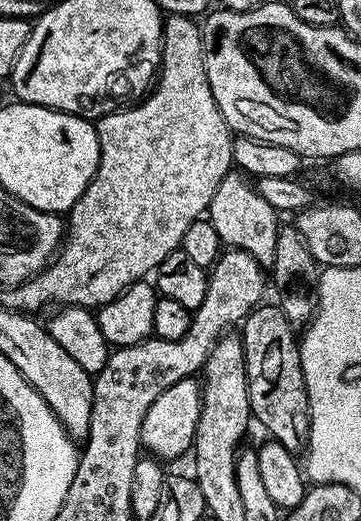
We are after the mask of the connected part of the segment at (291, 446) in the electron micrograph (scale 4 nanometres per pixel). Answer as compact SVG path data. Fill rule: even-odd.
M260 304L256 306L241 323L251 417L256 423L260 422L271 433L268 435L274 441L280 442L290 454L299 456L304 453L309 440L309 428L311 427L311 413L307 403L307 381L303 378L303 365L299 359L301 342L297 337L296 327L289 324L285 312L281 312L279 305L267 305Z

